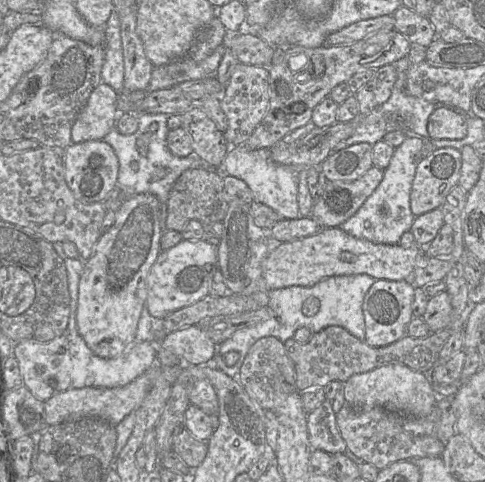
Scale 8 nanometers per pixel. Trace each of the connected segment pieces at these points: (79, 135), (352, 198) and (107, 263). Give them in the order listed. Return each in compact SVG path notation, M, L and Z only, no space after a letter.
M101 82L91 93L72 126L72 143L102 140L115 128L120 115L117 100L118 93Z
M373 165L356 180L328 180L323 195L313 204L310 217L323 228L340 227L359 210L383 176L384 170Z
M151 193L127 197L116 211L112 226L104 231L91 256L84 261L79 281L76 322L78 332L102 358L120 355L133 341L147 299L146 281L161 252L160 240L166 231L166 204Z

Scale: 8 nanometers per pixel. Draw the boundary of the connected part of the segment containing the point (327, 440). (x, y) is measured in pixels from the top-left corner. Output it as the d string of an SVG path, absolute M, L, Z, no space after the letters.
M325 399L315 410L308 413L307 429L313 450L322 450L331 455L345 453L347 450L347 445L337 427L331 401Z

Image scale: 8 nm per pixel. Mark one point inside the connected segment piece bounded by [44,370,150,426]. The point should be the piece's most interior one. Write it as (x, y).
(112, 405)

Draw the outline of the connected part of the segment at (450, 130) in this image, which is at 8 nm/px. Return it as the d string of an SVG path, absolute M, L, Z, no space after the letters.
M447 106L435 109L428 120L428 132L431 139L461 139L467 135L467 131L466 119Z

